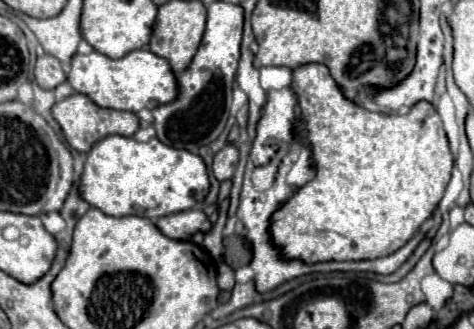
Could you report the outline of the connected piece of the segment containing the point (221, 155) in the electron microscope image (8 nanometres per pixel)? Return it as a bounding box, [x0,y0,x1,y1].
[212,145,238,183]

